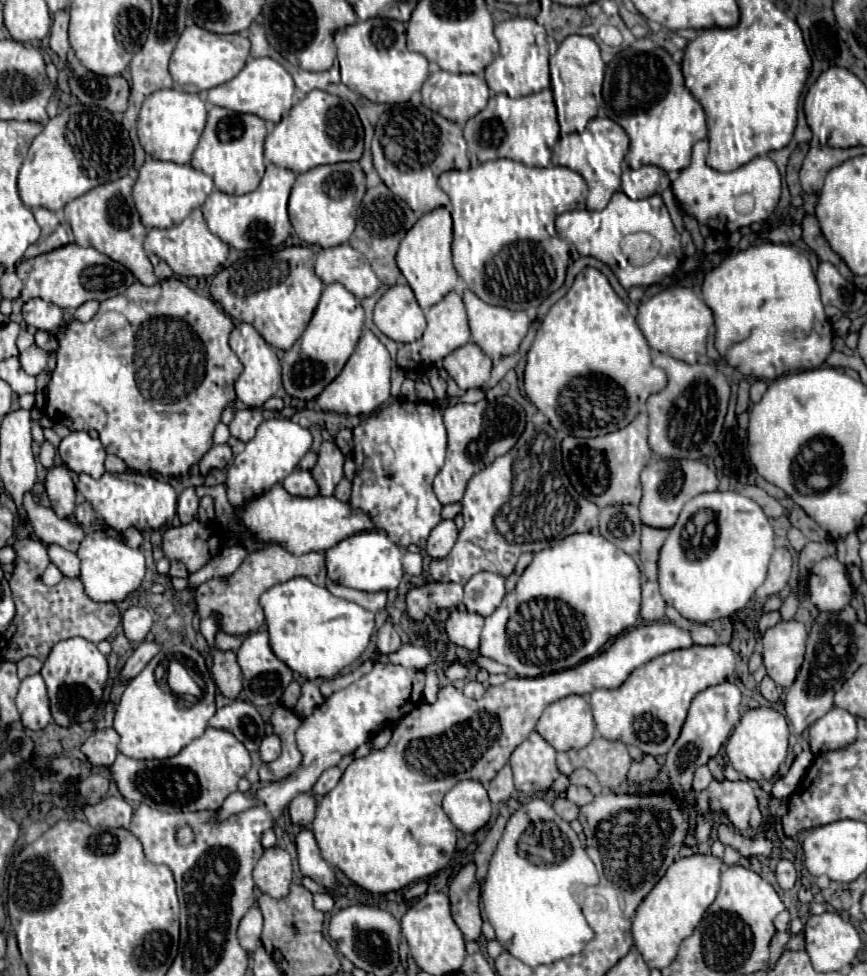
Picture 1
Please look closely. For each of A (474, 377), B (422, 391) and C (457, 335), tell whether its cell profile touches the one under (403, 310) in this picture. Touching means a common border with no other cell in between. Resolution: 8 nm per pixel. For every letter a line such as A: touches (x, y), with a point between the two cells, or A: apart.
A: apart
B: apart
C: touches (422, 332)

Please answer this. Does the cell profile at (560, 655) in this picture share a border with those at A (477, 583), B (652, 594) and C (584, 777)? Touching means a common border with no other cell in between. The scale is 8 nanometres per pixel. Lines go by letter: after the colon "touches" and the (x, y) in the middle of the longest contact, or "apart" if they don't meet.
A: touches (497, 607)
B: touches (640, 600)
C: apart

